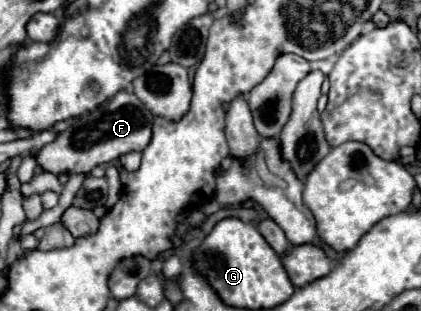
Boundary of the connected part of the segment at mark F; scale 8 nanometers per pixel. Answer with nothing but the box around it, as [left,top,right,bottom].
[36,90,152,174]

